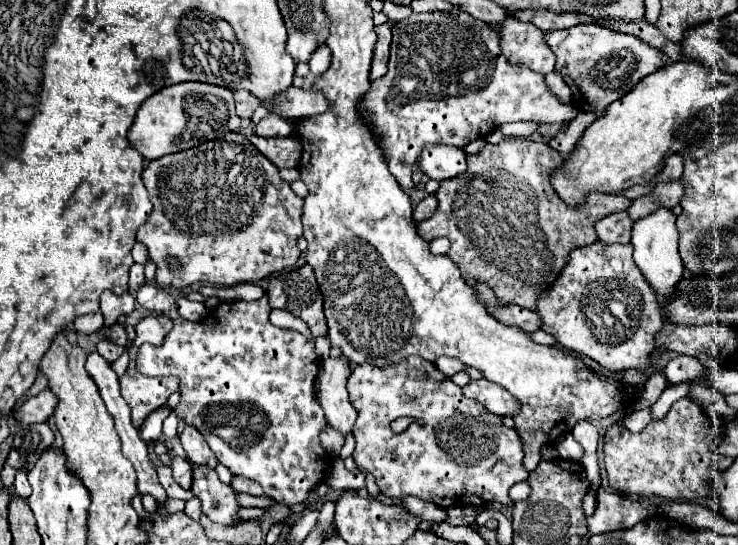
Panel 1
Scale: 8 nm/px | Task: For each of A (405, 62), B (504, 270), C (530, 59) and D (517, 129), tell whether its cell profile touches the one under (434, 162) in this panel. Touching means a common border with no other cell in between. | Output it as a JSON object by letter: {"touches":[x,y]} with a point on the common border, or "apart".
{"A":{"touches":[436,143]},"B":{"touches":[458,173]},"C":"apart","D":"apart"}

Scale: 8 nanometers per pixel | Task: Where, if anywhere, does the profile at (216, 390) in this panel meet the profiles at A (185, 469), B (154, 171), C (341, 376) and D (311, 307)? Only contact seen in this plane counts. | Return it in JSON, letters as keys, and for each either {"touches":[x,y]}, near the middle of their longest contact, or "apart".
{"A":"apart","B":{"touches":[160,287]},"C":{"touches":[316,395]},"D":{"touches":[268,301]}}

